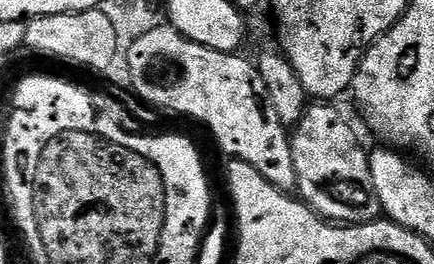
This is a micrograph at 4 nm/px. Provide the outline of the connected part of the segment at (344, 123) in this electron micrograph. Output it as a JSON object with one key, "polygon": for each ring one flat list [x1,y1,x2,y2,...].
{"polygon":[[319,101,308,106,301,121,294,127,291,135,293,169,297,169,297,195,312,211,336,225,371,223,380,218,381,212,377,193,373,189,373,173,369,173,371,160,368,148,363,148,355,127,341,112,327,101]]}

